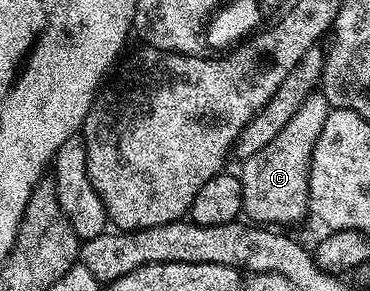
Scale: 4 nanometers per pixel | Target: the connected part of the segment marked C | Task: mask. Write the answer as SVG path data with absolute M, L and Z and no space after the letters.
M316 91L306 99L297 114L283 127L270 143L266 143L261 150L243 158L244 170L239 170L238 176L242 183L242 195L244 196L244 213L253 222L265 227L288 227L295 221L303 219L310 213L309 181L312 171L312 152L322 135L322 127L326 127L326 119L330 112L328 101L323 92Z

